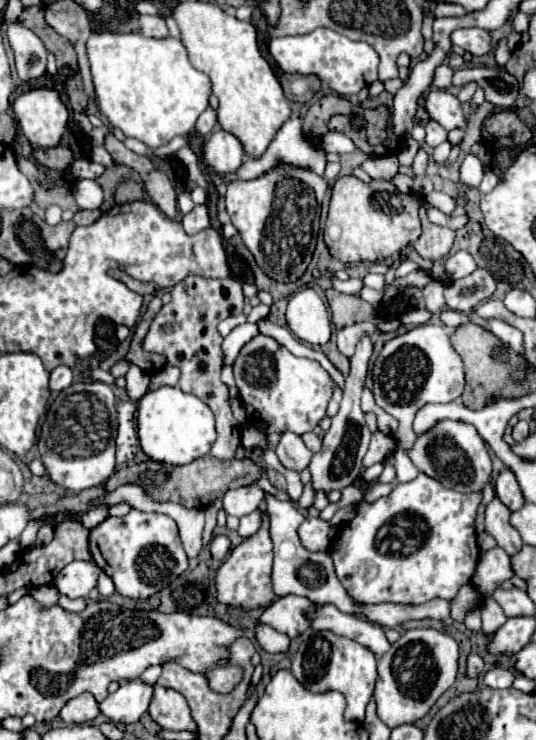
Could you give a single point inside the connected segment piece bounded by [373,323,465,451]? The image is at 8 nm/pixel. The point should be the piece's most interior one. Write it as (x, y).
(420, 367)

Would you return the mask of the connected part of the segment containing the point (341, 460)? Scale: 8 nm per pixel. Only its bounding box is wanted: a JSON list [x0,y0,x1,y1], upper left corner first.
[309,337,373,495]

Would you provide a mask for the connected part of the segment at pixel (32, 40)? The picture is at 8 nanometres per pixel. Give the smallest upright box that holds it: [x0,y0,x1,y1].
[7,23,47,81]

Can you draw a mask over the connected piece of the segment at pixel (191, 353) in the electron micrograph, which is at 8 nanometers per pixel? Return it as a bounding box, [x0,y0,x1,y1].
[143,275,243,461]

